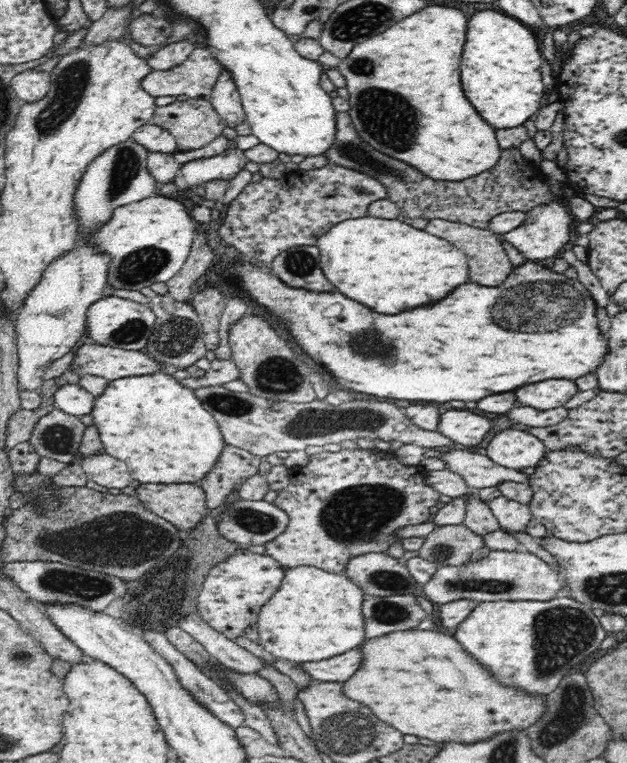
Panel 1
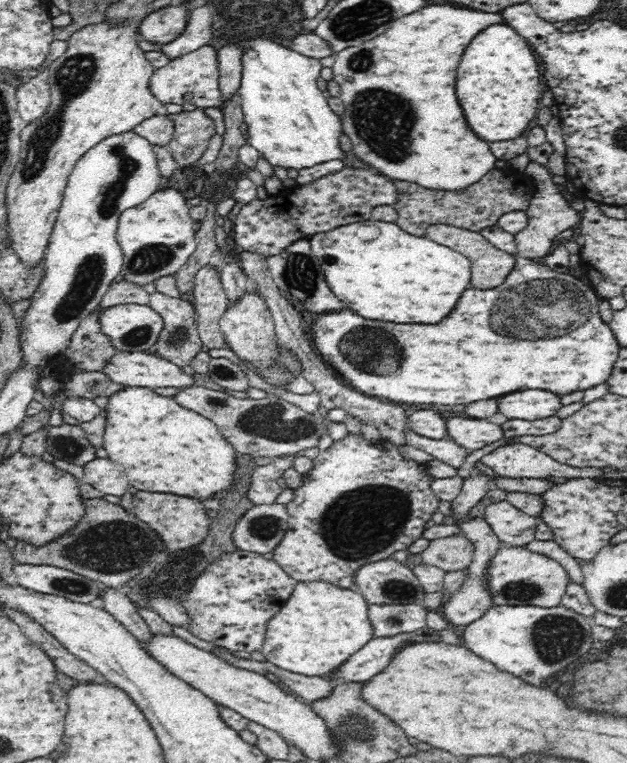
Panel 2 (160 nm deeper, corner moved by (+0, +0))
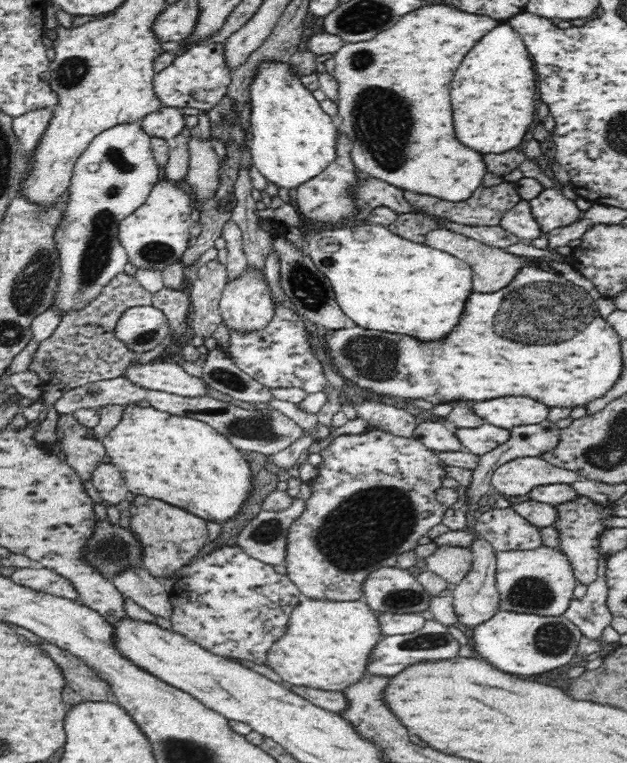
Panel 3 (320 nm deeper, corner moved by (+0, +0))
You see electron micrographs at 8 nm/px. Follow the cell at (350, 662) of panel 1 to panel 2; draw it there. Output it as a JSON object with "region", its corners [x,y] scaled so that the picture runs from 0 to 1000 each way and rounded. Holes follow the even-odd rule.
{"region":[[[681,820],[676,824],[663,826],[663,828],[641,828],[640,831],[632,831],[632,834],[596,836],[589,839],[571,855],[566,855],[558,862],[541,873],[537,879],[531,881],[528,886],[530,890],[544,889],[549,894],[587,894],[593,886],[600,886],[603,881],[609,881],[622,865],[628,862],[628,857],[644,849],[648,844],[663,844],[673,840],[700,843],[703,831],[689,823]]]}

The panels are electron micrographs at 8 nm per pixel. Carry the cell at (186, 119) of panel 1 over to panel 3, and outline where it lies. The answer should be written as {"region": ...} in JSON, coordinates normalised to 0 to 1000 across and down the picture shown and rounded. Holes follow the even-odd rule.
{"region":[[[297,168],[284,178],[268,185],[271,194],[268,212],[258,221],[258,232],[273,239],[293,235],[300,223],[301,198],[298,194],[300,181],[311,169]]]}

